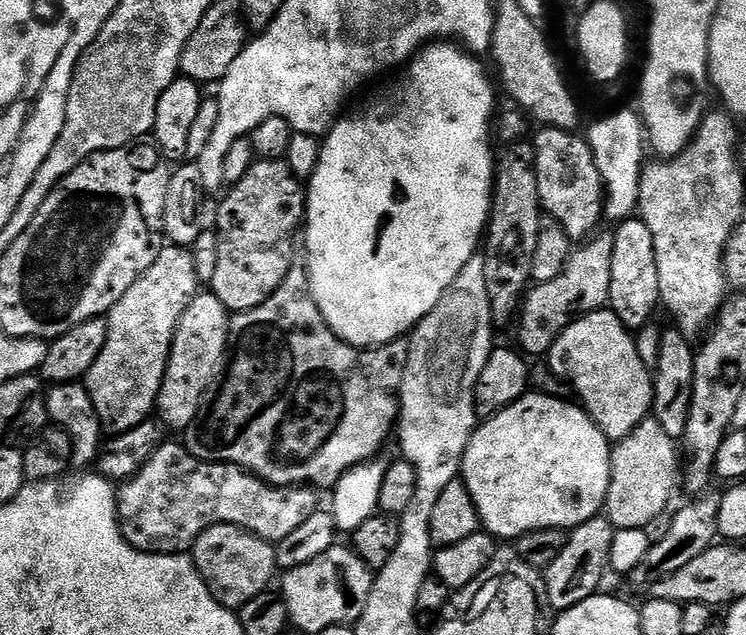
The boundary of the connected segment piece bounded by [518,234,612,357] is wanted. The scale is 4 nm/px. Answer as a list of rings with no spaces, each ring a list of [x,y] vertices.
[[[608,234],[600,235],[593,235],[587,242],[581,243],[577,247],[581,248],[577,252],[570,253],[568,260],[566,256],[556,276],[550,278],[550,282],[533,283],[527,289],[518,309],[518,321],[520,320],[518,348],[521,353],[529,357],[543,357],[562,330],[577,316],[585,316],[587,312],[599,312],[607,305],[612,238]]]

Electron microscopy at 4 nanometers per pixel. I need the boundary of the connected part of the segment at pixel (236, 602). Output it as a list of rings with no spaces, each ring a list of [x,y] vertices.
[[[233,524],[210,526],[190,549],[192,565],[198,570],[202,582],[210,594],[224,608],[239,610],[250,598],[269,591],[268,584],[277,575],[276,549],[267,540],[258,538],[253,532]]]

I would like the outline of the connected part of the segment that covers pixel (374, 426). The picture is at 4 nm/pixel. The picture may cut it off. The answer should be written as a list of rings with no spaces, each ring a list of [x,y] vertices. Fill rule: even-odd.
[[[293,266],[288,269],[286,278],[278,286],[278,290],[262,306],[251,308],[245,312],[237,312],[231,317],[228,325],[228,347],[230,359],[226,364],[226,371],[222,376],[222,383],[219,385],[220,393],[212,404],[212,413],[208,416],[208,428],[197,427],[189,431],[182,443],[188,453],[199,460],[206,460],[218,464],[237,464],[246,472],[252,473],[265,484],[273,484],[275,488],[290,488],[293,486],[311,486],[313,489],[331,489],[341,480],[351,468],[359,464],[371,461],[372,456],[384,444],[388,435],[393,435],[394,425],[398,420],[397,393],[400,391],[400,378],[402,365],[406,355],[405,349],[399,343],[393,342],[374,348],[355,348],[352,344],[340,340],[328,329],[320,311],[314,301],[312,294],[308,291],[308,273],[303,267]]]

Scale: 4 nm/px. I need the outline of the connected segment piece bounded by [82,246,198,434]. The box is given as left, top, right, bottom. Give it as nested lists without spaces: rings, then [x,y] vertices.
[[[184,246],[167,247],[161,247],[157,251],[152,265],[134,282],[134,286],[130,286],[130,290],[126,290],[126,294],[122,294],[120,301],[108,313],[106,346],[102,346],[102,354],[94,358],[94,366],[90,366],[88,375],[82,381],[88,390],[90,402],[94,404],[94,410],[100,416],[101,425],[107,431],[109,428],[109,433],[112,434],[130,430],[145,423],[151,417],[148,415],[153,415],[156,399],[160,397],[160,387],[166,374],[176,327],[186,306],[190,306],[198,291],[196,264],[188,253],[191,251]]]

